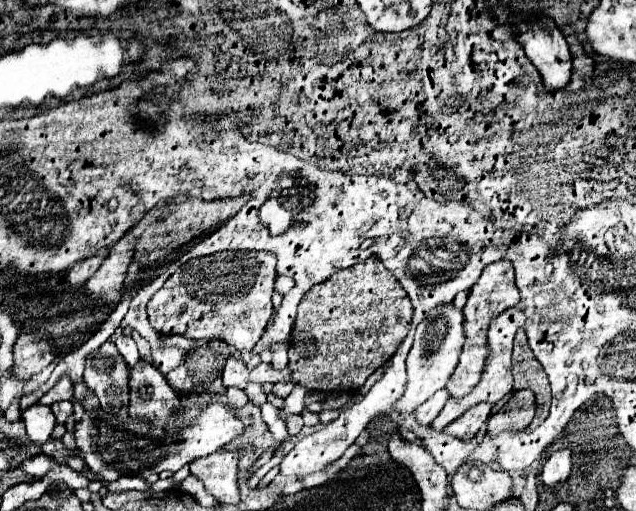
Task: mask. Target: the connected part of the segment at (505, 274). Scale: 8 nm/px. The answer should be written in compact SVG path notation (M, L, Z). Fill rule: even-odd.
M498 260L498 262L492 262L484 268L480 280L474 284L472 292L470 292L470 298L464 306L464 314L466 314L466 346L460 354L460 362L450 378L450 384L446 384L450 396L454 398L462 398L466 396L478 382L480 382L480 376L484 372L484 366L486 366L486 358L490 356L490 348L488 348L488 326L490 322L500 316L504 310L516 306L520 302L520 292L516 288L516 282L514 282L514 268L512 268L512 262L510 260Z

